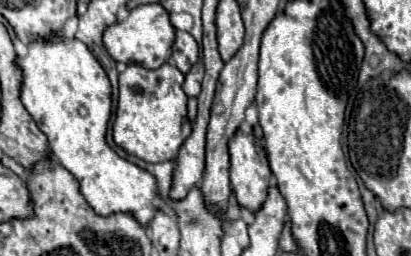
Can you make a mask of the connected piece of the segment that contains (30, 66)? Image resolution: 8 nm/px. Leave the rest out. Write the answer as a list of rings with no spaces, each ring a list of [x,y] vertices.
[[[64,36],[32,42],[28,54],[18,58],[18,66],[24,74],[20,100],[38,128],[46,134],[50,152],[58,164],[72,172],[80,182],[80,192],[86,202],[100,216],[116,212],[134,214],[134,218],[146,228],[158,212],[154,206],[154,200],[158,198],[158,182],[150,172],[120,158],[108,146],[106,130],[112,110],[112,86],[88,46],[76,38],[68,40]]]

